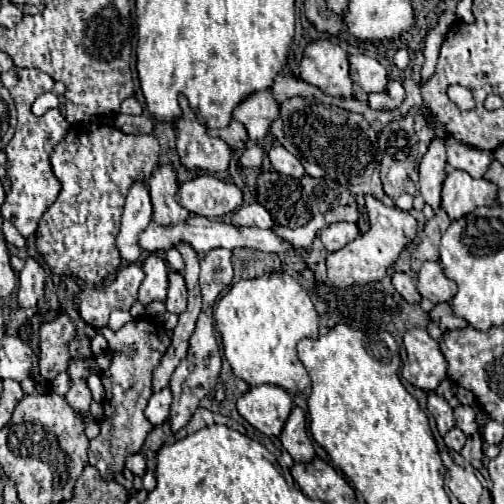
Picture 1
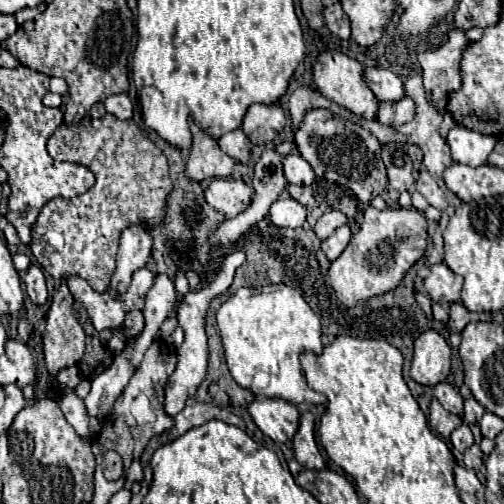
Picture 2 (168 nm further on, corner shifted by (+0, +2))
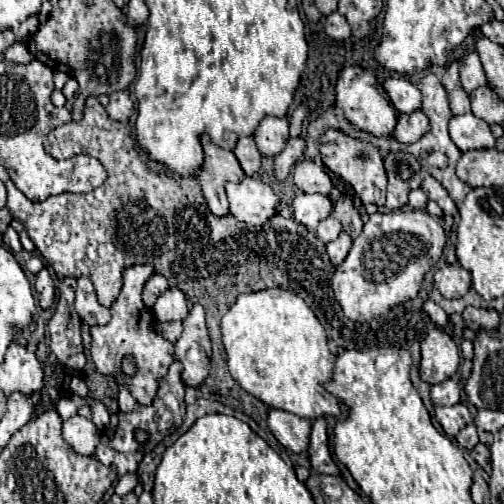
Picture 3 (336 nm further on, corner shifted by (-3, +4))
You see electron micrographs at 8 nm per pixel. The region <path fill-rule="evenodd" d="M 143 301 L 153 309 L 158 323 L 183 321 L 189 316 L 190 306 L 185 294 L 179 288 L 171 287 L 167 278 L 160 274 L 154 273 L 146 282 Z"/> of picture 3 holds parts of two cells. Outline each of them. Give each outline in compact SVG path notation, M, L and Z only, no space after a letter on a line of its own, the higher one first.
M154 273L150 276L148 282L146 282L143 288L143 301L148 308L153 309L157 299L163 294L163 292L169 291L171 288L170 282L160 274Z
M171 287L169 291L157 299L154 304L153 313L155 314L156 322L170 323L183 321L189 316L190 306L188 300L179 288Z

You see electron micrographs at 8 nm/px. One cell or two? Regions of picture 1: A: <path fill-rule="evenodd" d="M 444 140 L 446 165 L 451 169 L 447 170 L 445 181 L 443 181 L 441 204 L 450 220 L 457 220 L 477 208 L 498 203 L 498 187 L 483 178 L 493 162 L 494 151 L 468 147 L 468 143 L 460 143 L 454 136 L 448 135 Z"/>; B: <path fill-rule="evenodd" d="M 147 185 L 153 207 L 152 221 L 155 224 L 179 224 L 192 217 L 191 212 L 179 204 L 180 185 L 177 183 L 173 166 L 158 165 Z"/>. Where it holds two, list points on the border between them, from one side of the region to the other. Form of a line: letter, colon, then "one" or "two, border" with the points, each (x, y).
A: two, border (451, 169), (462, 169), (473, 177), (482, 178)
B: one

